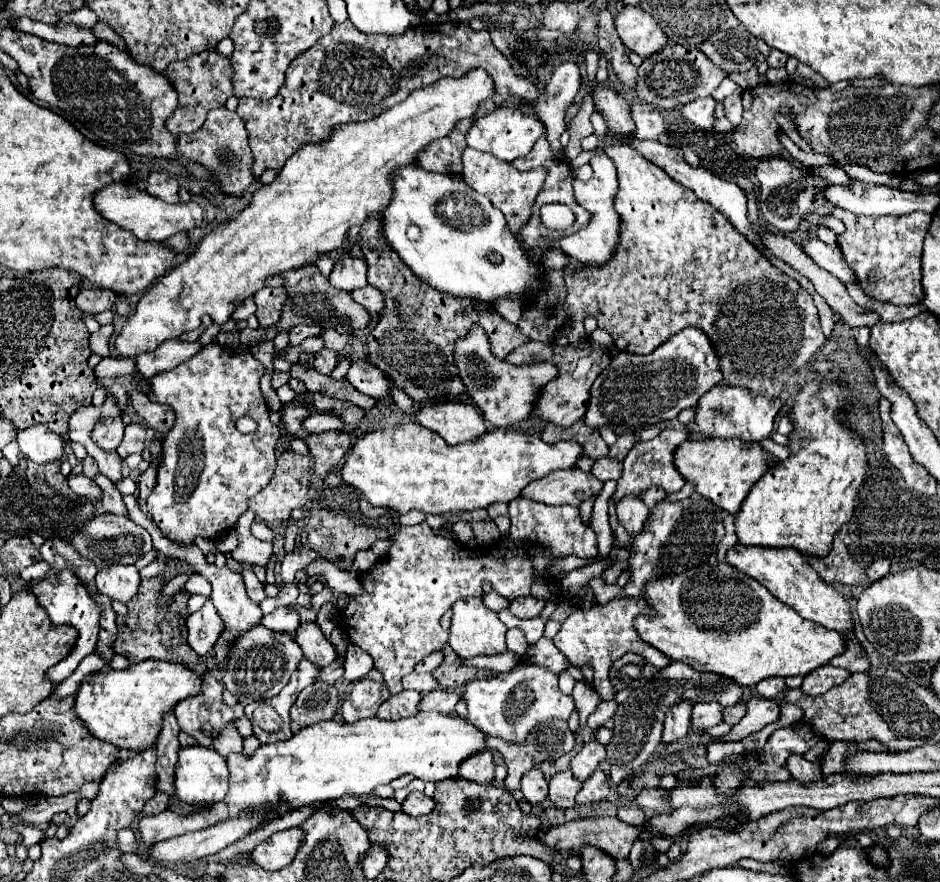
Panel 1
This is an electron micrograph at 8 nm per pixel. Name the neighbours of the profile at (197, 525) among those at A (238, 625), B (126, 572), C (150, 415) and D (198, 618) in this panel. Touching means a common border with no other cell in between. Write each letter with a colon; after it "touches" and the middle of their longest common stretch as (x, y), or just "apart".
A: touches (163, 534)
B: apart
C: touches (169, 407)
D: apart

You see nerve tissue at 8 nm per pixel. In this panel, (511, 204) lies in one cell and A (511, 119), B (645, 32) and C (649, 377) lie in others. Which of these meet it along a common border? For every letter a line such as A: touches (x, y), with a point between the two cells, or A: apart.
A: touches (488, 153)
B: apart
C: apart

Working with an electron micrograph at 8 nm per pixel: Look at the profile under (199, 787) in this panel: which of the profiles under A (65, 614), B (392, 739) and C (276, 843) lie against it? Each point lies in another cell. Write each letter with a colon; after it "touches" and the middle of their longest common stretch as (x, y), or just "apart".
A: apart
B: touches (228, 785)
C: apart

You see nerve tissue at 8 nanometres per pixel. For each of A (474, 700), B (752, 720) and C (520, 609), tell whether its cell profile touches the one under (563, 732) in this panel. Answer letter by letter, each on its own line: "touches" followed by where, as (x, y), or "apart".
A: touches (528, 735)
B: apart
C: apart

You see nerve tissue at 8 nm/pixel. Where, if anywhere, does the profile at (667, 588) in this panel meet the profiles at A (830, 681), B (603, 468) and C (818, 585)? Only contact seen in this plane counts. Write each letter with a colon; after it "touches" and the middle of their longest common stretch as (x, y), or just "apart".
A: touches (816, 669)
B: apart
C: touches (784, 601)

